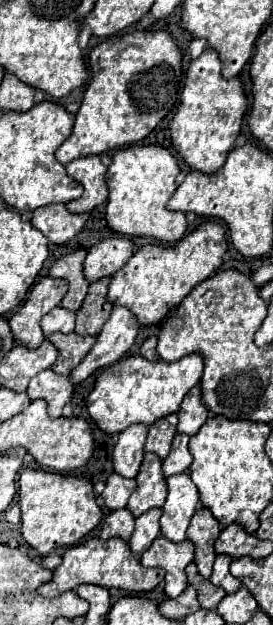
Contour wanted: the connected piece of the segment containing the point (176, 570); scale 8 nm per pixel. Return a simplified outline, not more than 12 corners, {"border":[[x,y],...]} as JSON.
{"border":[[159,535],[141,555],[145,567],[165,569],[165,593],[187,587],[185,567],[193,561],[191,541],[173,543]]}

